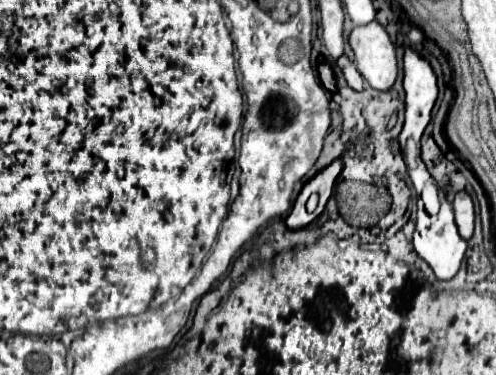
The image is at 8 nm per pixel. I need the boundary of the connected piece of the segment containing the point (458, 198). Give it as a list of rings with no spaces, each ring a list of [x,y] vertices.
[[[459,191],[453,199],[453,211],[455,211],[455,223],[459,227],[459,235],[463,239],[471,239],[473,235],[473,201],[467,191]]]

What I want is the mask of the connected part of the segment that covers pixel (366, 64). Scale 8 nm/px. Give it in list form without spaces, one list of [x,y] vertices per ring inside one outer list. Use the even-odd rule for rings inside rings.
[[[377,21],[357,25],[349,33],[349,45],[355,53],[355,65],[363,79],[373,89],[391,89],[397,79],[397,57],[387,31]]]

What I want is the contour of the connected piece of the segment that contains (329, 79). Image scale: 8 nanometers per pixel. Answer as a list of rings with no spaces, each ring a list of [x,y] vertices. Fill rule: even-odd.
[[[326,61],[323,63],[320,63],[318,66],[318,74],[319,74],[319,79],[322,83],[322,85],[324,85],[324,87],[332,92],[332,93],[336,93],[337,92],[337,83],[336,83],[336,79],[335,79],[335,74],[333,72],[333,69],[331,68],[331,66],[329,65],[329,63],[327,63]]]

